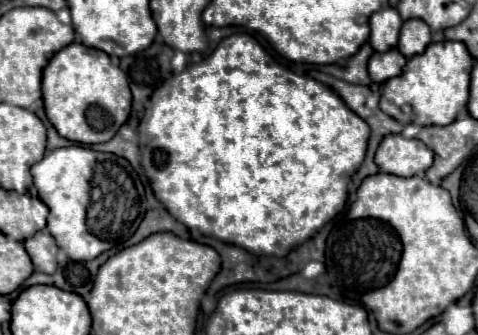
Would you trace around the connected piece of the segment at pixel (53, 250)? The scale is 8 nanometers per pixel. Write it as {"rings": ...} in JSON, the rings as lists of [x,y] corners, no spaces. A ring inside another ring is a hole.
{"rings":[[[42,229],[34,237],[30,237],[24,245],[26,245],[26,251],[28,251],[36,271],[40,271],[40,273],[54,273],[56,271],[56,267],[58,267],[58,263],[56,263],[58,245],[46,229]]]}

